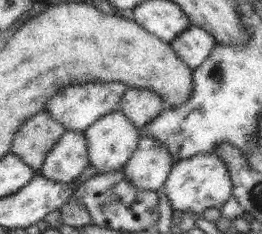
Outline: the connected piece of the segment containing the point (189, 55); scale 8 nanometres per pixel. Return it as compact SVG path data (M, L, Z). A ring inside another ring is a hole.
M192 25L174 38L172 50L193 70L208 59L215 44L215 38L198 25Z

